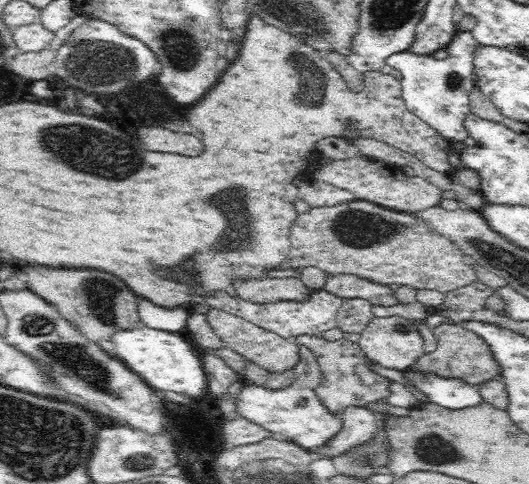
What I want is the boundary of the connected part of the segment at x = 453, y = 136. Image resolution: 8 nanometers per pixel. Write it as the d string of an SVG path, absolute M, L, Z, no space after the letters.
M457 31L450 45L445 48L448 57L444 60L438 61L433 56L417 57L405 50L390 55L384 61L403 74L401 94L407 108L452 142L463 142L469 136L465 123L471 113L469 95L476 84L472 65L474 45L476 40L472 32Z

